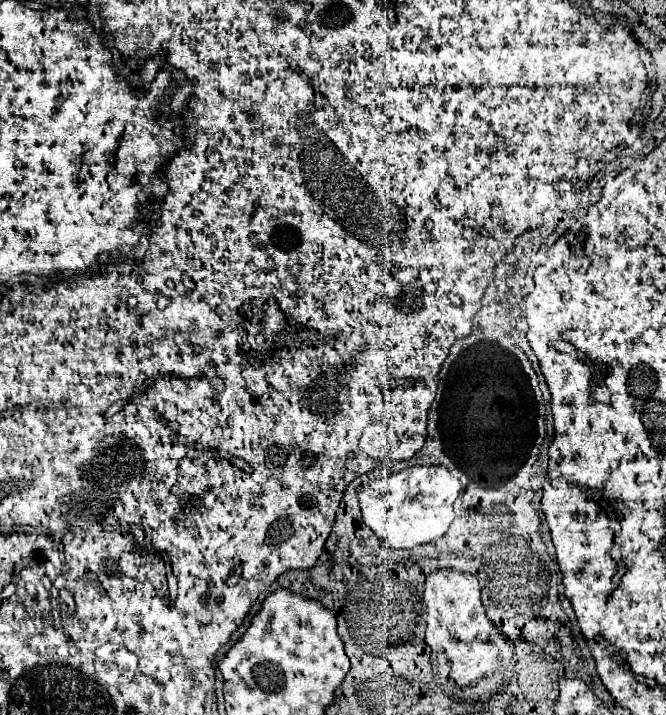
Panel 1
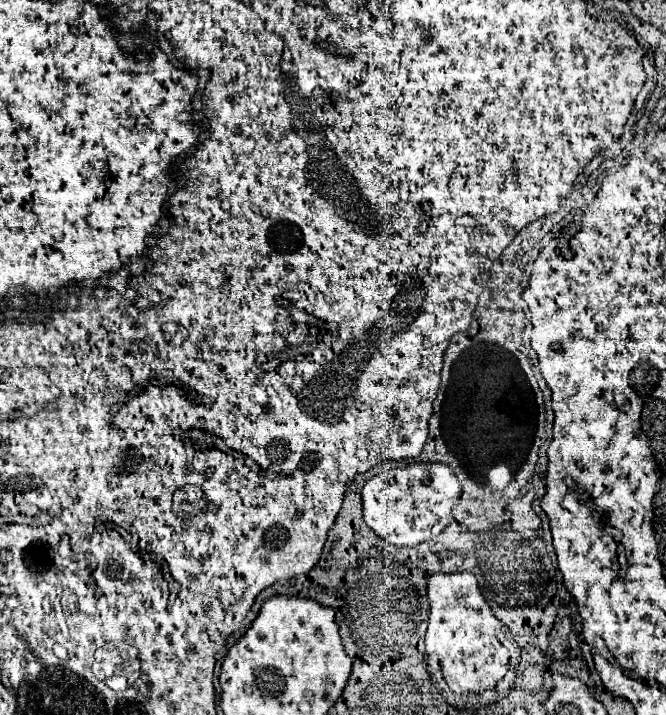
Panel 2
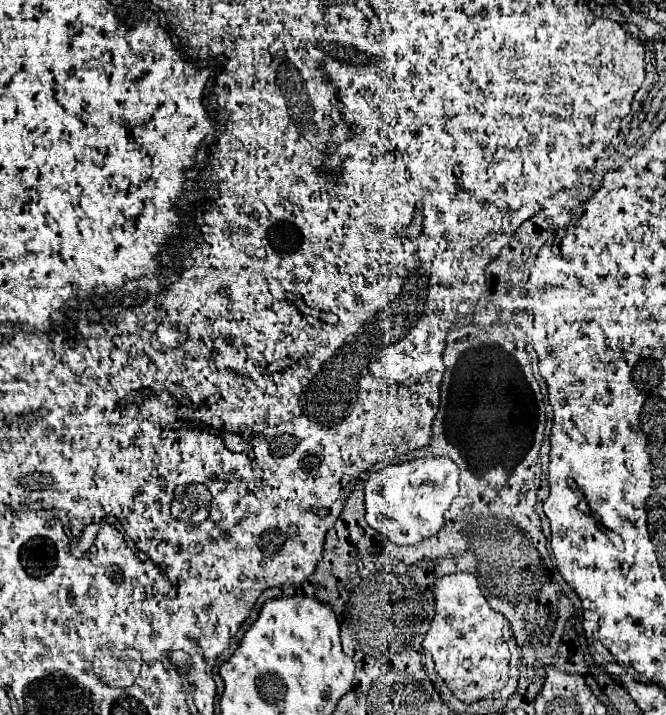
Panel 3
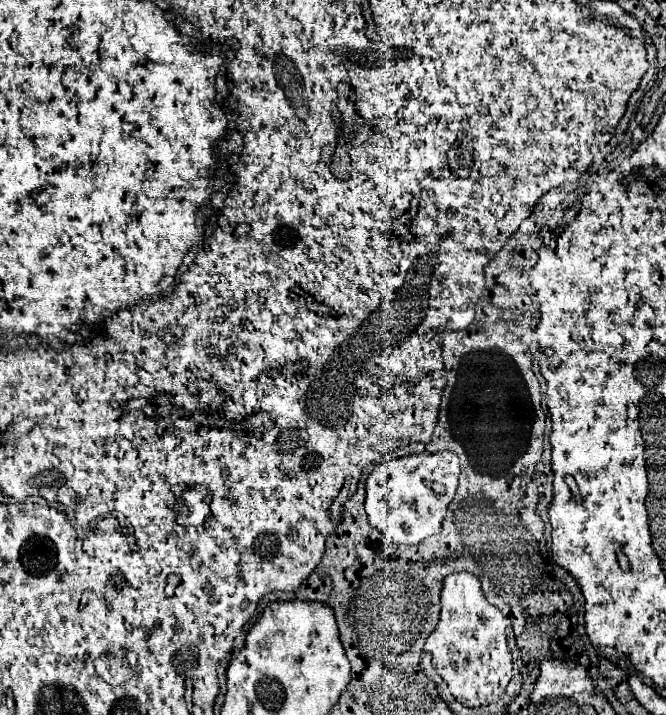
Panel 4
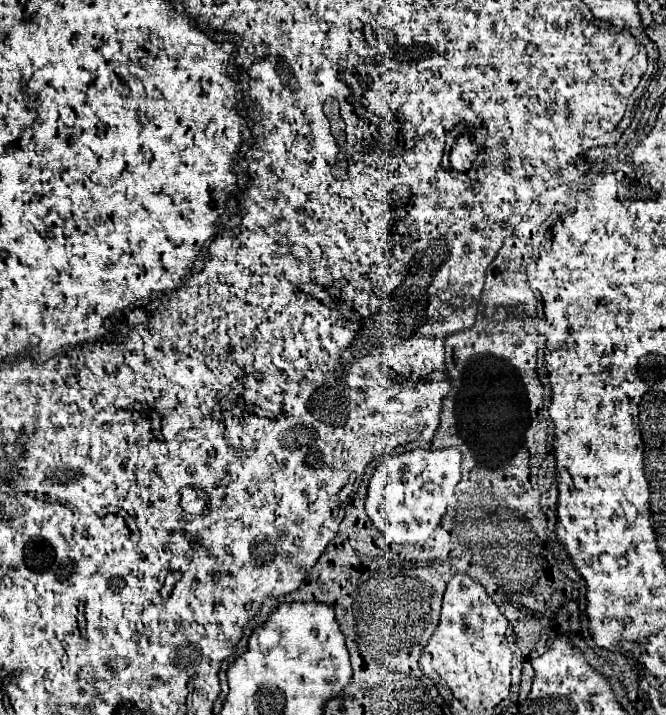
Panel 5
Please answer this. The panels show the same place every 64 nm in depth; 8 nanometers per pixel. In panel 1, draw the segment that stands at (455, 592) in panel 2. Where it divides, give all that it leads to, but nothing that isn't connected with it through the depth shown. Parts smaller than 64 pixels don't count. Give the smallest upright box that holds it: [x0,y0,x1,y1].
[424,570,500,688]

